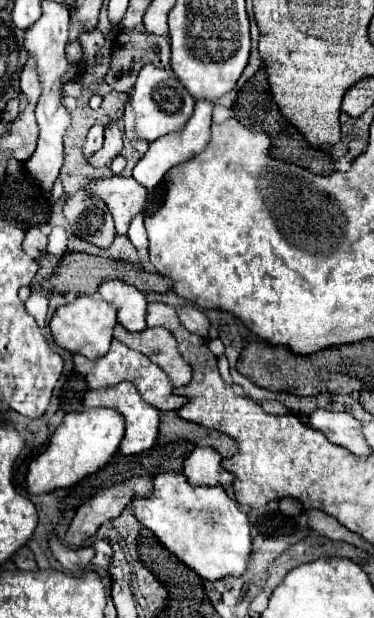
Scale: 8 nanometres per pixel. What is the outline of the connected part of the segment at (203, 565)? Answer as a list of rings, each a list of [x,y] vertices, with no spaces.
[[[164,472],[154,478],[152,496],[134,498],[132,508],[140,524],[152,530],[170,554],[174,554],[180,562],[190,566],[204,580],[216,582],[228,576],[238,578],[248,570],[248,564],[252,560],[252,526],[248,522],[248,514],[240,510],[240,506],[232,498],[228,498],[222,486],[190,486],[184,474]]]

